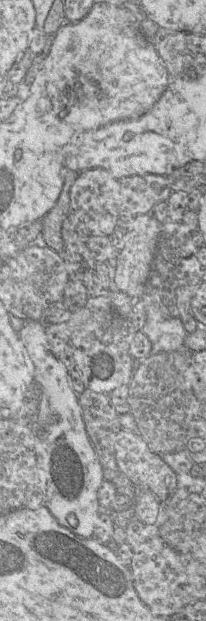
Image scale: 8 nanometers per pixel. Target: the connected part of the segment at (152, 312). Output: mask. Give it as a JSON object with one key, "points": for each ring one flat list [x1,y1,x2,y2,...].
{"points":[[157,306,146,307,147,319,142,328,152,344,150,354,181,350,188,335,180,318,165,318]]}

